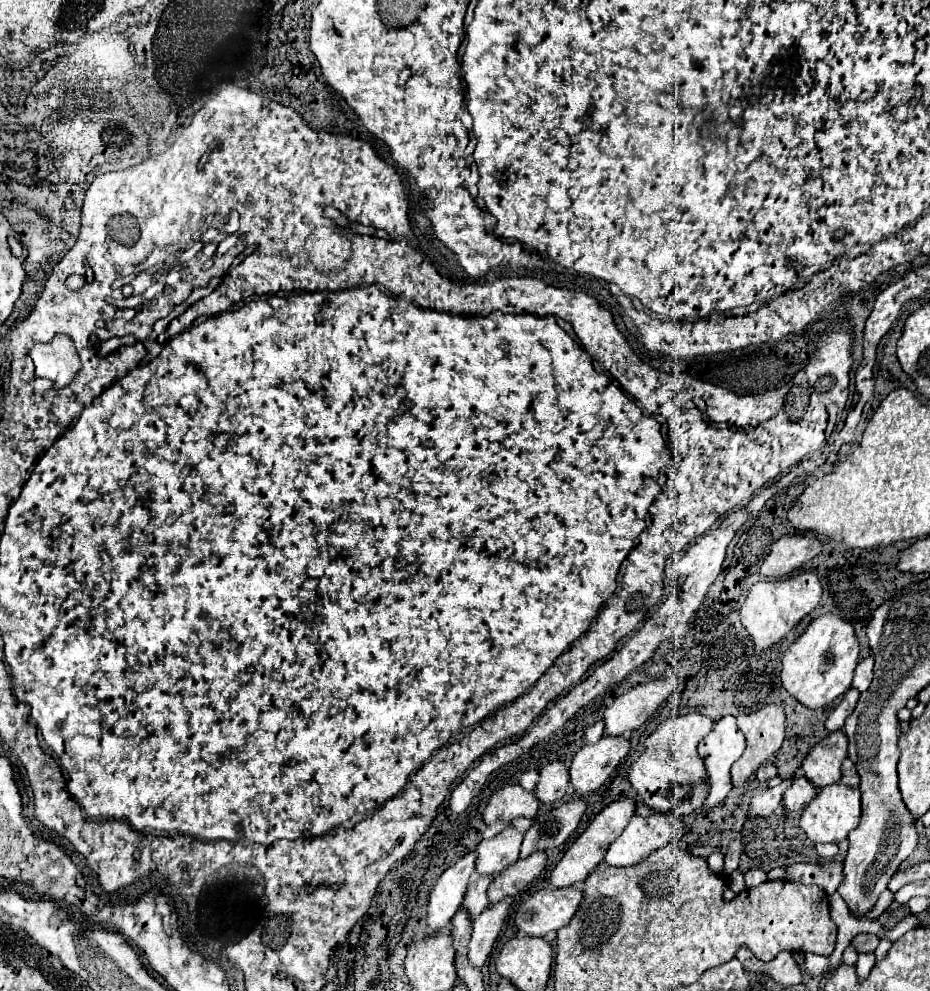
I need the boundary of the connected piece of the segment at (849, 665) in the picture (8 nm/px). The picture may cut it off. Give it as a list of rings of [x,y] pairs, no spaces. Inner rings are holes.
[[[835,614],[815,618],[783,654],[781,682],[785,690],[807,708],[823,708],[845,694],[859,662],[859,640],[849,622]]]

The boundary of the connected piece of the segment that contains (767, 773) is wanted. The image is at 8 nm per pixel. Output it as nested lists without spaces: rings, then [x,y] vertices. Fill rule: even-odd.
[[[773,762],[763,764],[763,766],[759,768],[759,772],[757,772],[757,780],[759,780],[759,782],[767,782],[767,780],[771,780],[771,778],[775,778],[775,776],[777,776],[777,766],[775,766]]]

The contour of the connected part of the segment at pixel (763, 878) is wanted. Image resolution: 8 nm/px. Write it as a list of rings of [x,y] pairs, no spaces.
[[[751,868],[744,872],[744,881],[747,889],[751,889],[767,881],[767,873],[761,868]]]

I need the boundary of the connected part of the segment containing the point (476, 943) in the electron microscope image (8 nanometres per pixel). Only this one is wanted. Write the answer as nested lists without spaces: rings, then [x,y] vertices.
[[[505,898],[499,904],[489,906],[481,916],[473,920],[473,934],[469,942],[469,962],[475,968],[483,968],[483,964],[487,962],[493,950],[493,944],[503,928],[503,922],[509,914],[509,906],[511,906],[511,898]]]

